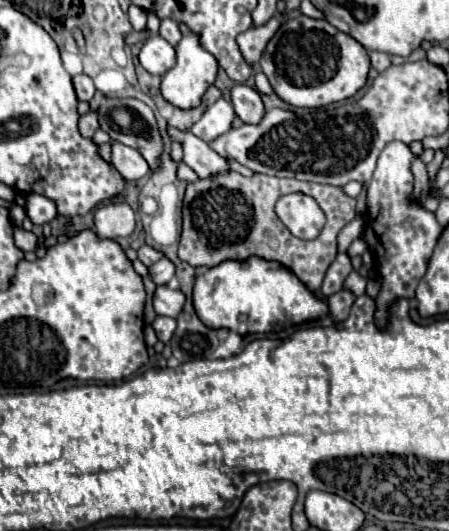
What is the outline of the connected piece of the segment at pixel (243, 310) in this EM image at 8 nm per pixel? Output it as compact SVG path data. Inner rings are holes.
M258 256L242 262L226 260L200 274L194 284L194 308L198 318L208 328L226 328L240 336L266 334L278 324L298 326L328 312L326 304L318 300L286 266L262 260Z

